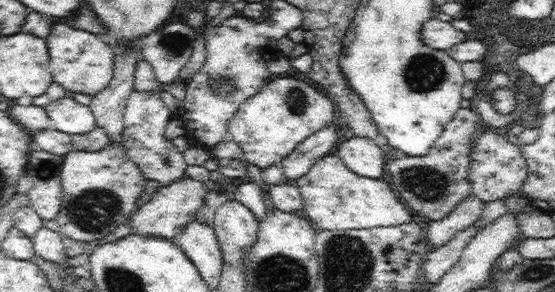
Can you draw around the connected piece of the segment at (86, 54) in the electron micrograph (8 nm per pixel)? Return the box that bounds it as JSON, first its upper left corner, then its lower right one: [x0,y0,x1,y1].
[47,23,115,96]

